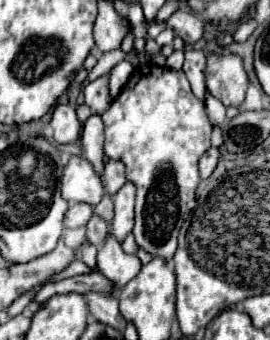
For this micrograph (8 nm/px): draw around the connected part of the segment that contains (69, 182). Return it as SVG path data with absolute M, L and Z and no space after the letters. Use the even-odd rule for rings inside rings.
M72 156L62 176L62 198L96 206L104 194L106 188L94 166L84 156Z

